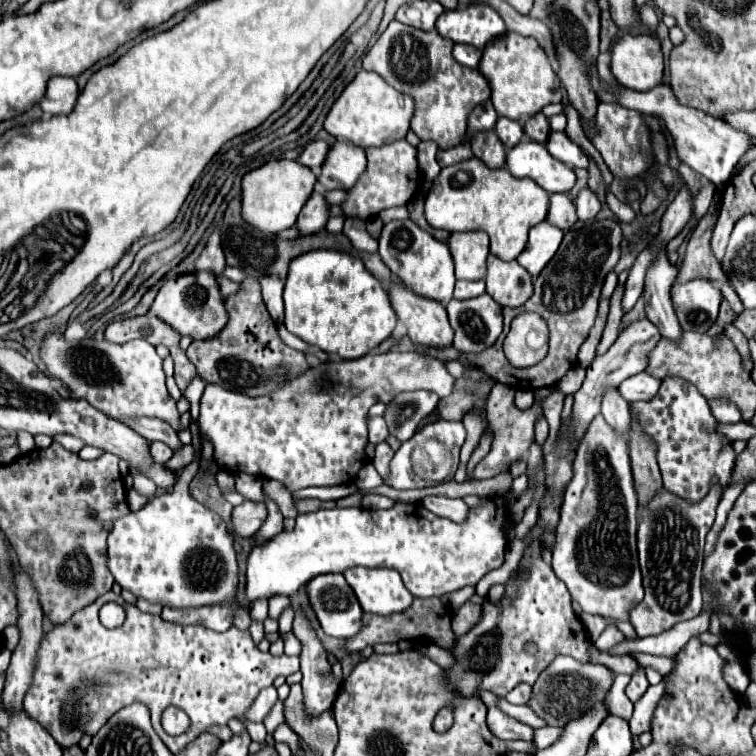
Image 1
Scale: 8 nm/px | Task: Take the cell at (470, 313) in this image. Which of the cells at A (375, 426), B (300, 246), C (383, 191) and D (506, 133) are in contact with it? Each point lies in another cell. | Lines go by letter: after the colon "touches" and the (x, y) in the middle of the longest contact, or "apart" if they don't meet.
A: apart
B: apart
C: apart
D: apart

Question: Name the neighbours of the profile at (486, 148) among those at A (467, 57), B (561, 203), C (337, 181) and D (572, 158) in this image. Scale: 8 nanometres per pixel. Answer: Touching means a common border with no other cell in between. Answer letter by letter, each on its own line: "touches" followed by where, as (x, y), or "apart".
A: apart
B: apart
C: apart
D: apart

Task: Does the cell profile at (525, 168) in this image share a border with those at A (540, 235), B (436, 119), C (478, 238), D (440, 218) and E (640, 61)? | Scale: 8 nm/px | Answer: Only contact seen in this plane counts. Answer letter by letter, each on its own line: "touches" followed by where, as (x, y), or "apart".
A: apart
B: apart
C: apart
D: touches (528, 178)
E: apart

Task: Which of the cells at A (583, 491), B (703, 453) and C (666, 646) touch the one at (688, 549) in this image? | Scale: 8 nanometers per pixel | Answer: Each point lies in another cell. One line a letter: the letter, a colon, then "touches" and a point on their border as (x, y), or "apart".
A: touches (638, 564)
B: touches (701, 498)
C: touches (669, 628)

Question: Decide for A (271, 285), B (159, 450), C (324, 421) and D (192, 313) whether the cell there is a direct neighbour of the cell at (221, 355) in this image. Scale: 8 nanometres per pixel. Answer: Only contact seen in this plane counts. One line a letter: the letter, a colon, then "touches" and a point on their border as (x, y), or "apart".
A: touches (265, 304)
B: apart
C: touches (262, 395)
D: touches (221, 328)

